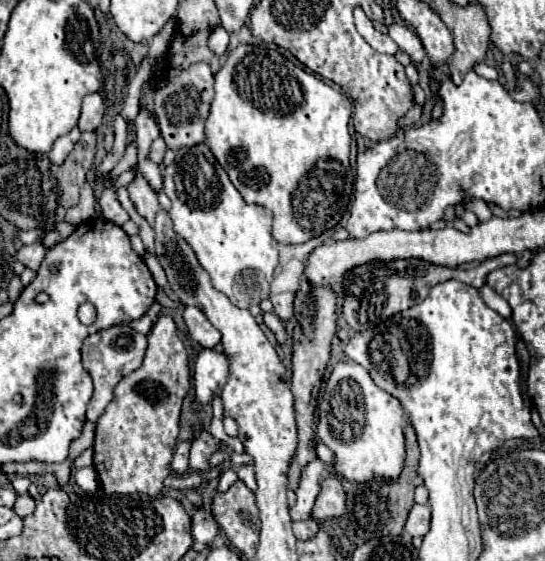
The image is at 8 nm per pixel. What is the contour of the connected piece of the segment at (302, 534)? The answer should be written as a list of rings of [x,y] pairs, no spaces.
[[[304,520],[304,522],[298,522],[298,540],[310,540],[316,536],[316,532],[320,530],[318,522],[316,520]]]

